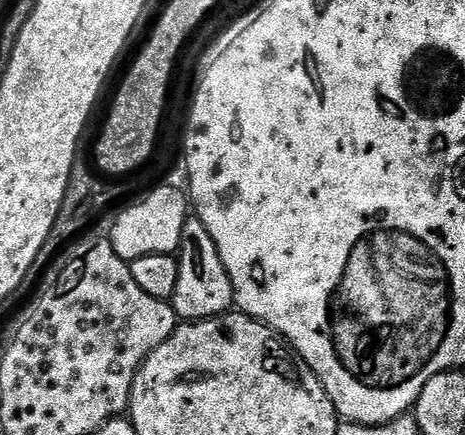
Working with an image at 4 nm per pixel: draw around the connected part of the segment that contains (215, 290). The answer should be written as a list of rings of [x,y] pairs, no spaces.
[[[196,216],[187,217],[184,232],[180,232],[176,257],[180,276],[176,280],[172,305],[179,319],[183,323],[203,322],[209,318],[219,318],[221,314],[231,313],[235,305],[232,280],[224,268],[224,260],[220,260],[220,252],[216,252],[212,236],[208,236],[208,228],[204,228],[204,224]]]

